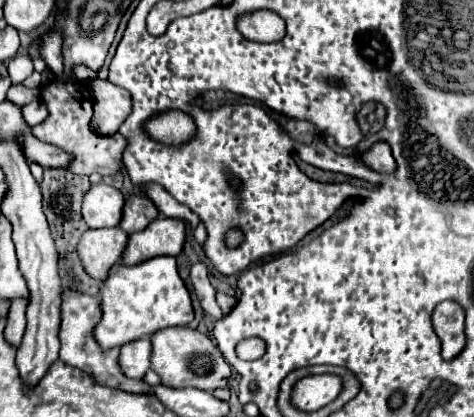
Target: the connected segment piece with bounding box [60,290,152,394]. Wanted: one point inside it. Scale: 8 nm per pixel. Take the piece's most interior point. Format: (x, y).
(80, 313)

